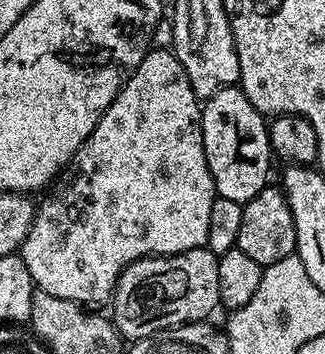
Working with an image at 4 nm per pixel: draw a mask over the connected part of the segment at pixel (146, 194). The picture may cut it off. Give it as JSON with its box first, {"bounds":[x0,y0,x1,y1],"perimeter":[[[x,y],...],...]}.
{"bounds":[19,48,215,307],"perimeter":[[[150,48],[145,58],[135,67],[135,71],[125,79],[121,90],[115,95],[115,99],[107,107],[107,111],[99,119],[99,123],[91,131],[83,144],[77,148],[77,153],[69,162],[67,168],[52,182],[48,190],[49,197],[45,197],[36,206],[33,222],[25,236],[19,254],[23,263],[27,265],[33,284],[37,289],[47,291],[47,295],[55,295],[59,299],[75,301],[82,307],[101,307],[113,296],[113,290],[117,288],[117,280],[121,278],[121,272],[128,265],[140,261],[142,257],[170,257],[176,253],[186,253],[192,249],[202,248],[208,239],[210,226],[210,214],[215,190],[213,188],[213,176],[207,167],[207,155],[203,147],[203,131],[201,130],[202,102],[191,91],[191,83],[187,79],[187,71],[183,71],[183,63],[174,55],[172,48]]]}

